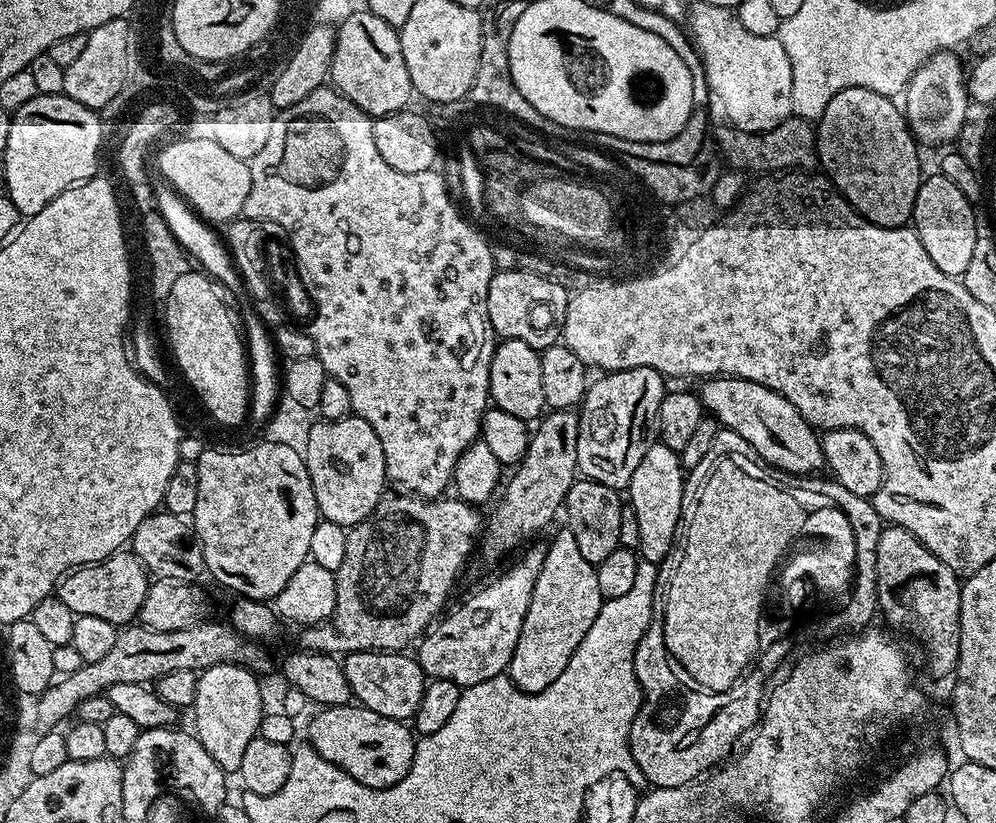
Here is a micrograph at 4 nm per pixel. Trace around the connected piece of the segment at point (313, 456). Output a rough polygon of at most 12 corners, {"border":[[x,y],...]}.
{"border":[[317,419],[302,454],[321,517],[346,530],[386,494],[374,426]]}

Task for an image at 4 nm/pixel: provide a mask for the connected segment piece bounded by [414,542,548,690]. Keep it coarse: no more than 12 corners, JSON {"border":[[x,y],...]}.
{"border":[[547,547],[529,548],[420,637],[425,677],[507,673]]}

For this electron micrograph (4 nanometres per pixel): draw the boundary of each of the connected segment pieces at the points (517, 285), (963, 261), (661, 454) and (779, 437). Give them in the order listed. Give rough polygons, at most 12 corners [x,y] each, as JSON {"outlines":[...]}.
{"outlines":[[[495,271],[497,337],[537,350],[561,339],[569,295],[538,274]],[[945,176],[921,183],[914,225],[930,262],[963,277],[973,201]],[[649,443],[626,496],[639,555],[662,562],[686,508],[680,457]],[[705,379],[701,404],[769,469],[825,467],[817,429],[782,394]]]}

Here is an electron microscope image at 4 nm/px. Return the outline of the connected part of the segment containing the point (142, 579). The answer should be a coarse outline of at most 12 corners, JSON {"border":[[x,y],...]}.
{"border":[[131,551],[74,568],[58,595],[77,616],[128,626],[149,573]]}

